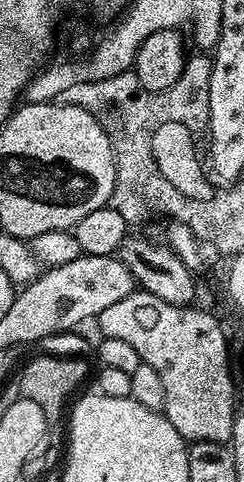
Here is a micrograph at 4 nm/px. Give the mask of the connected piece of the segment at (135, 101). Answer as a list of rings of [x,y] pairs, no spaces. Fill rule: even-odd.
[[[195,54],[192,59],[190,56],[184,62],[181,77],[164,91],[146,91],[134,70],[129,70],[111,80],[70,86],[62,90],[57,98],[58,102],[65,105],[77,105],[90,111],[109,124],[109,134],[115,149],[115,188],[119,192],[118,199],[137,201],[142,197],[143,188],[146,191],[156,191],[161,186],[155,137],[163,127],[181,125],[187,129],[190,146],[198,148],[200,135],[206,132],[208,123],[209,81],[213,65],[210,54]]]

